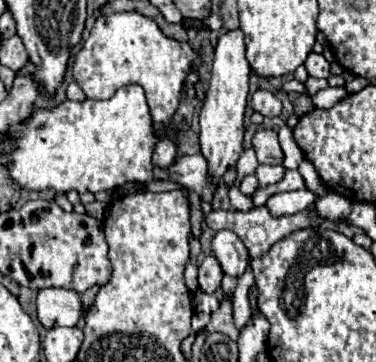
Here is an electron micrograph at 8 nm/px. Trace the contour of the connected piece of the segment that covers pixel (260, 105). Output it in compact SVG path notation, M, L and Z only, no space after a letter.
M256 90L252 96L252 106L256 112L260 112L262 116L268 116L268 118L280 116L280 112L282 112L282 102L268 90Z

